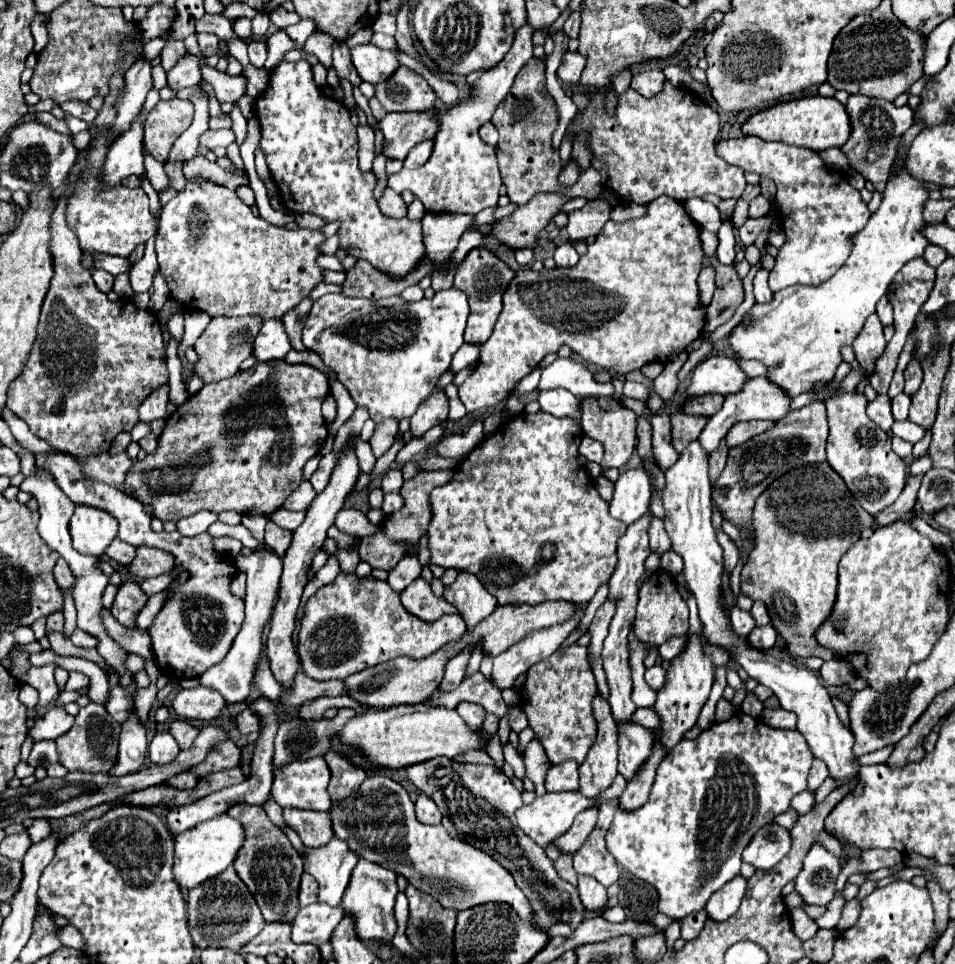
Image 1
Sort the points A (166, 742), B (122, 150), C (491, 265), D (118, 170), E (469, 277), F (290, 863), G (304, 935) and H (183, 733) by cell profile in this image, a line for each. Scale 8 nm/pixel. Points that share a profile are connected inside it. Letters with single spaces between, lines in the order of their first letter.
A
B D
C E
F
G
H

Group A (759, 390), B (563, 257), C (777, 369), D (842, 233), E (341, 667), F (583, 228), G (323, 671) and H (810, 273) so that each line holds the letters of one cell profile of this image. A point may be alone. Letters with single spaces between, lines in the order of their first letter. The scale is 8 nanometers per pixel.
A
B
C
D H
E G
F

